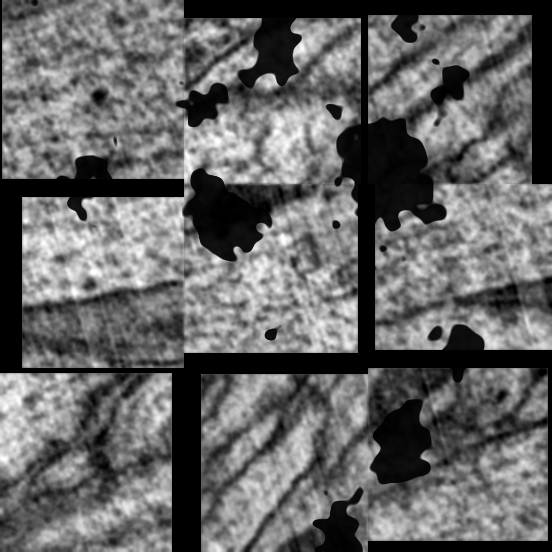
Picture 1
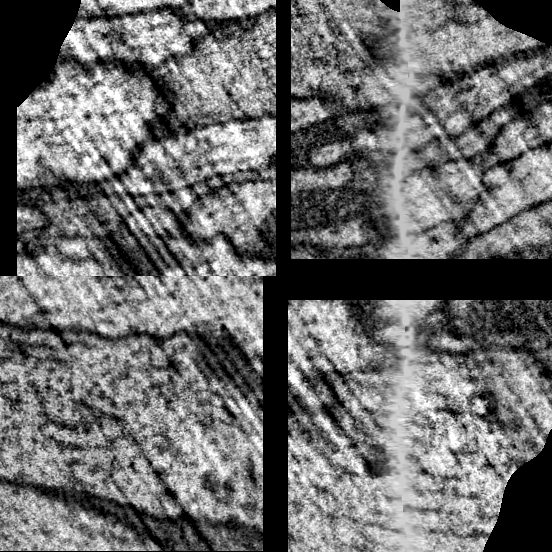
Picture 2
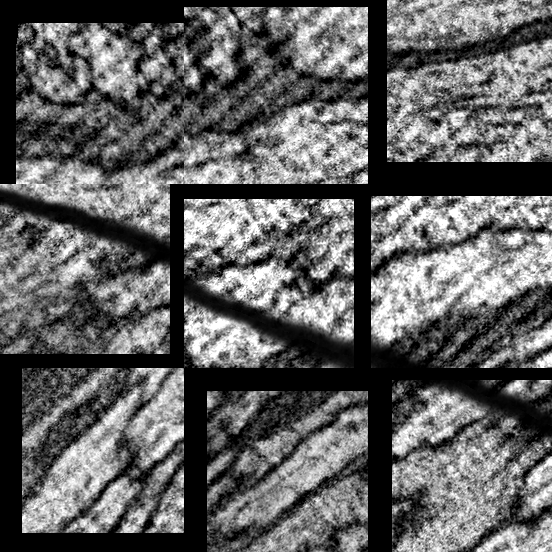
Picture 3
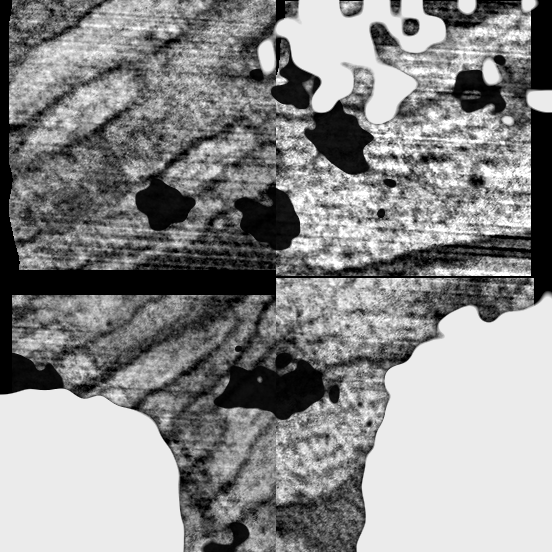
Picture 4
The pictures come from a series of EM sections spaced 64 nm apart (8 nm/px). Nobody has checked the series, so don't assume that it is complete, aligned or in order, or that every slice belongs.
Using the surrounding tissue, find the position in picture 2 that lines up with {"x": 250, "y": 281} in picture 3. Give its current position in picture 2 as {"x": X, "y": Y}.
{"x": 238, "y": 374}

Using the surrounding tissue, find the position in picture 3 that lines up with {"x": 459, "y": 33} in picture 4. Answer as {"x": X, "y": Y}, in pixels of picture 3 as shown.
{"x": 433, "y": 312}

